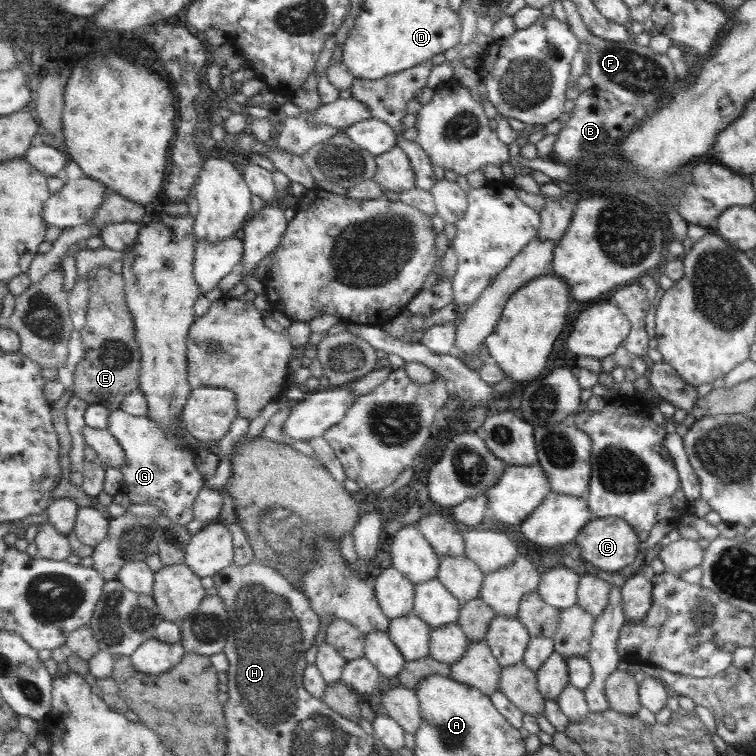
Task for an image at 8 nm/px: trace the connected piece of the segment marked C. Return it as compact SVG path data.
M596 517L589 521L574 538L583 561L589 562L605 572L615 572L633 562L639 542L634 530L622 519L617 517Z

